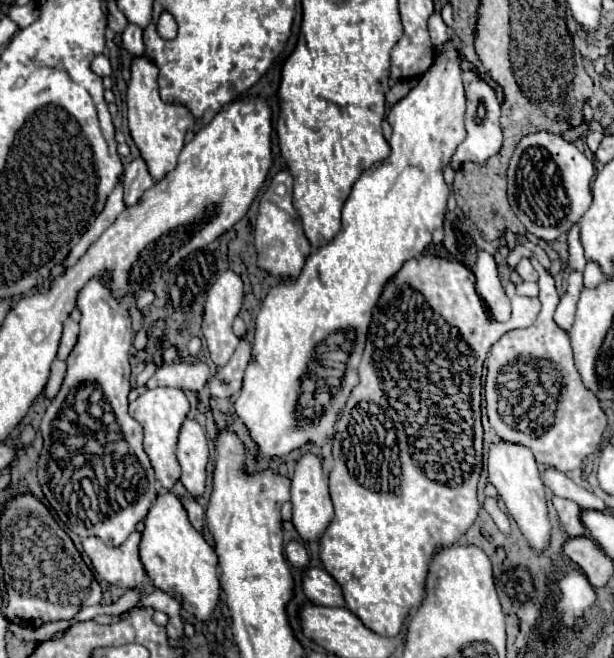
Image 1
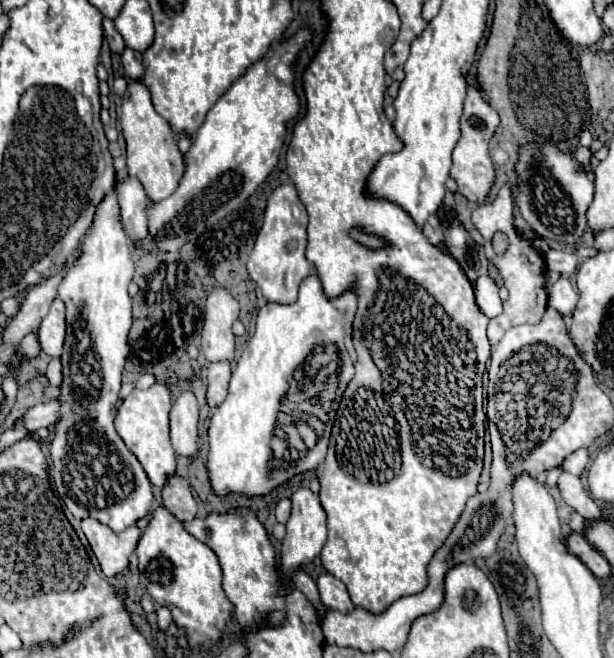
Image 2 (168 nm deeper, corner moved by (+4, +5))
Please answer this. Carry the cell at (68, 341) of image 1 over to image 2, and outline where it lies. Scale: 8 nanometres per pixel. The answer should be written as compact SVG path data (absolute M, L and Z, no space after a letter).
M56 298L50 306L48 316L42 320L36 336L40 342L40 350L52 358L60 358L66 334L66 320L64 320L64 302Z

